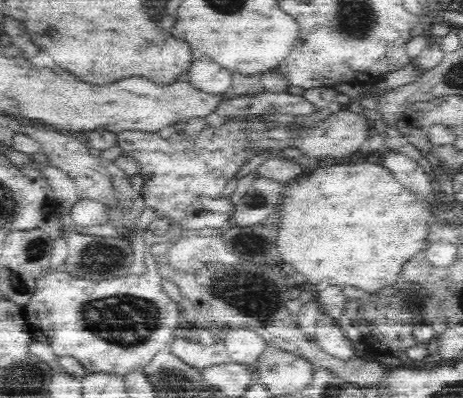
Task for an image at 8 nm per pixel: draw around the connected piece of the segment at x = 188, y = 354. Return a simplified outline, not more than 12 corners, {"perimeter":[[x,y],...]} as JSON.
{"perimeter":[[179,334],[171,351],[199,371],[230,363],[220,340],[203,345]]}

